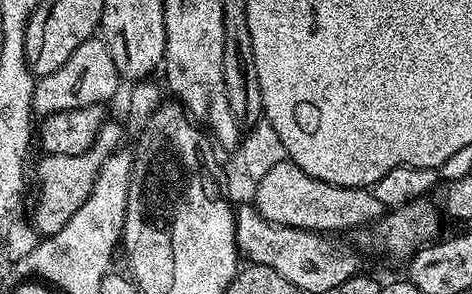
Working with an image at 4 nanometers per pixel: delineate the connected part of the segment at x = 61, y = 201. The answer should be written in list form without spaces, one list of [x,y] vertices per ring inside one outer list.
[[[107,122],[99,130],[95,142],[91,142],[91,146],[83,150],[83,154],[45,154],[40,157],[42,160],[37,164],[37,201],[33,204],[31,223],[42,237],[59,234],[59,230],[63,230],[63,226],[71,222],[71,214],[75,214],[75,210],[79,210],[79,206],[87,202],[103,162],[107,162],[107,158],[111,158],[111,154],[122,147],[121,139],[124,136],[125,132],[119,125]]]

